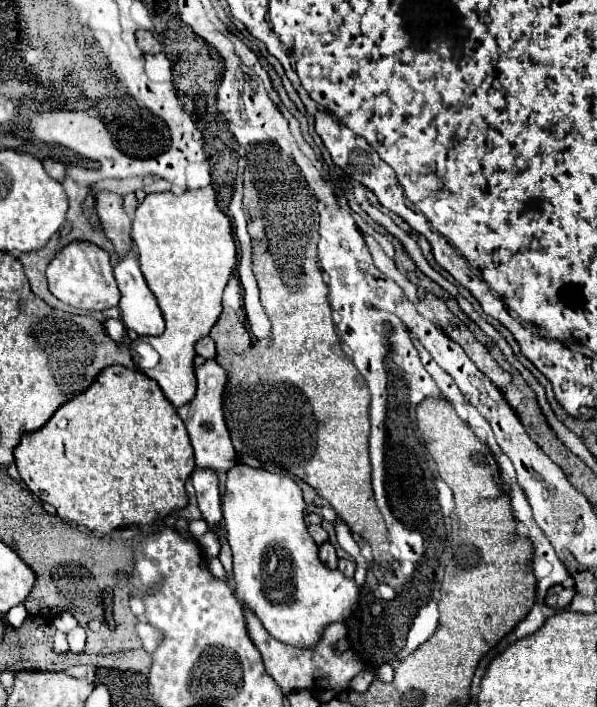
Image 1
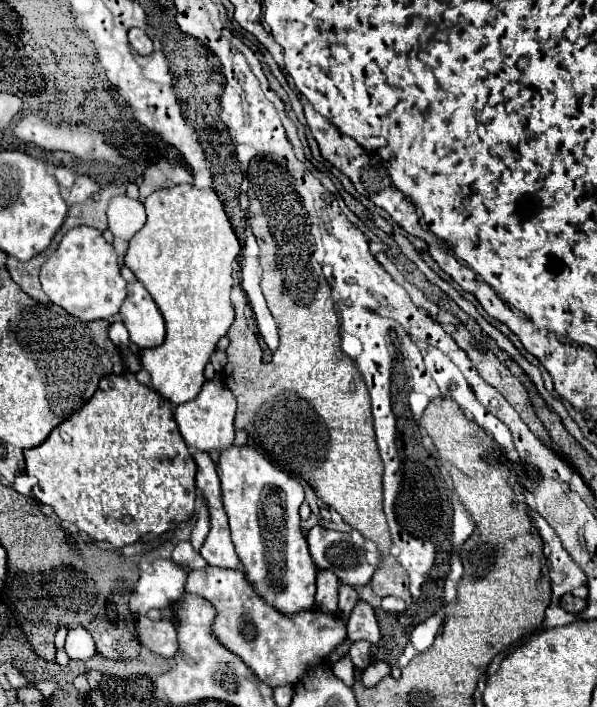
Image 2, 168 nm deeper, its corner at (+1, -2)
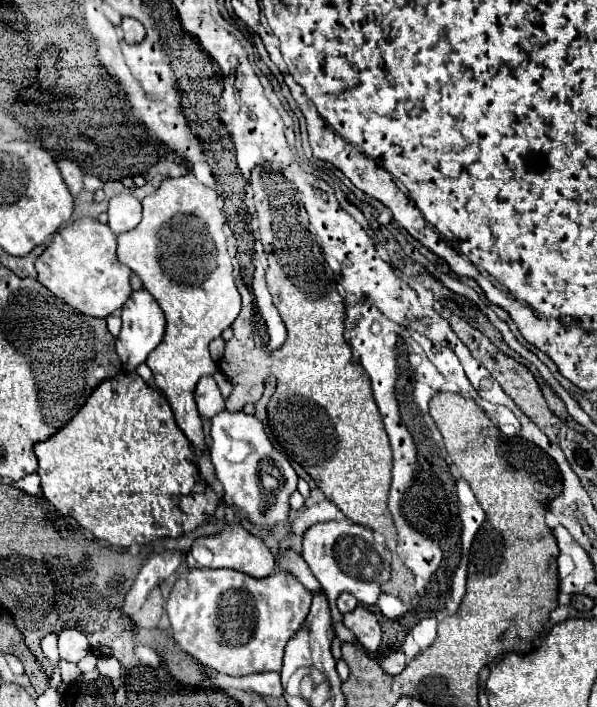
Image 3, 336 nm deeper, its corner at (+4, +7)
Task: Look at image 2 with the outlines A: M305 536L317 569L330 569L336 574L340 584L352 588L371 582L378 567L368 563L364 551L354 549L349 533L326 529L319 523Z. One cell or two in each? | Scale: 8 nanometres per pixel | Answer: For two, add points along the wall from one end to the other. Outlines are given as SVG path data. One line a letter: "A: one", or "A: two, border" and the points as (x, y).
A: one

